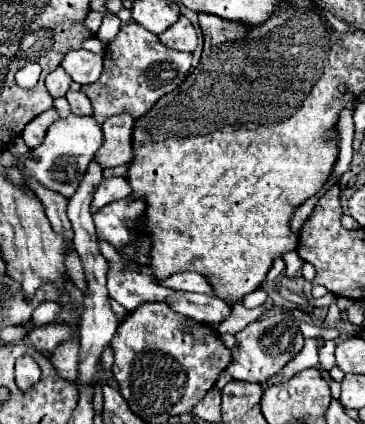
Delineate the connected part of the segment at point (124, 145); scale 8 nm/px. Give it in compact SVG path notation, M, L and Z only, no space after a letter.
M121 113L117 117L111 117L103 123L103 145L95 153L97 161L103 167L115 167L129 163L133 159L133 125L135 119L127 113Z

